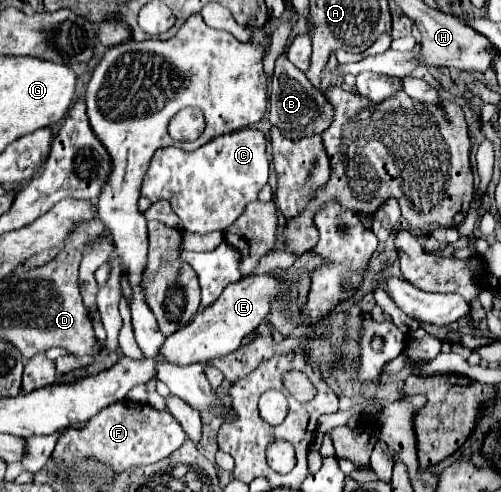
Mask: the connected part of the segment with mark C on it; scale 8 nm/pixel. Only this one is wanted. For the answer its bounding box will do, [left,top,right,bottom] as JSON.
[141,128,269,232]

